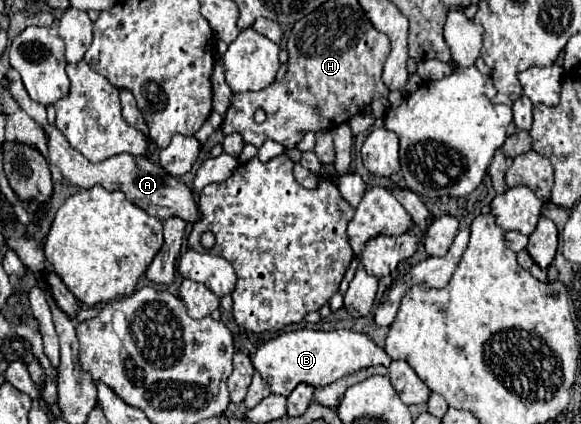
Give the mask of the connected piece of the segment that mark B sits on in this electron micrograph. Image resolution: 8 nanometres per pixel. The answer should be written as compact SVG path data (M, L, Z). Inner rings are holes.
M297 329L277 335L275 339L265 341L253 359L253 367L257 373L271 383L275 395L287 397L299 383L307 383L313 387L325 387L349 373L359 369L391 363L389 355L373 343L373 339L365 333L355 333L349 329L337 331L313 331L313 329Z

